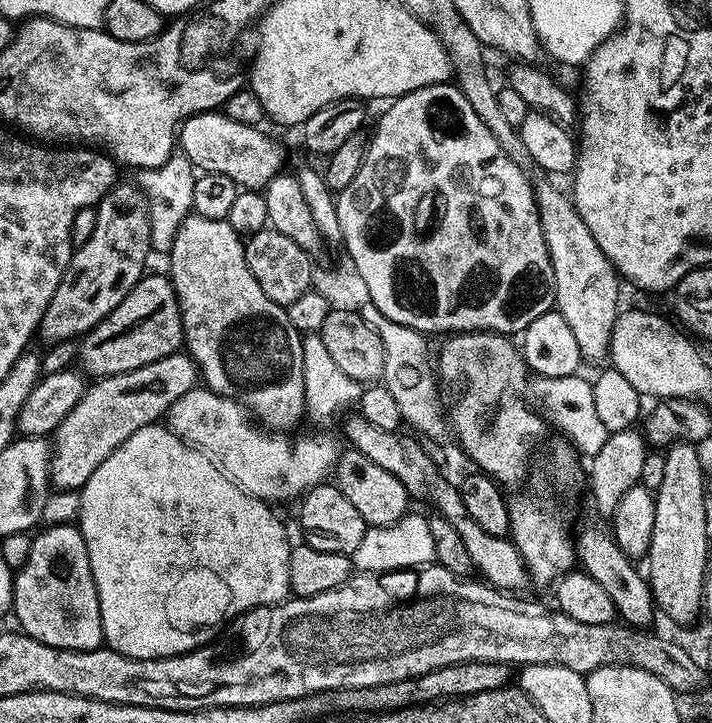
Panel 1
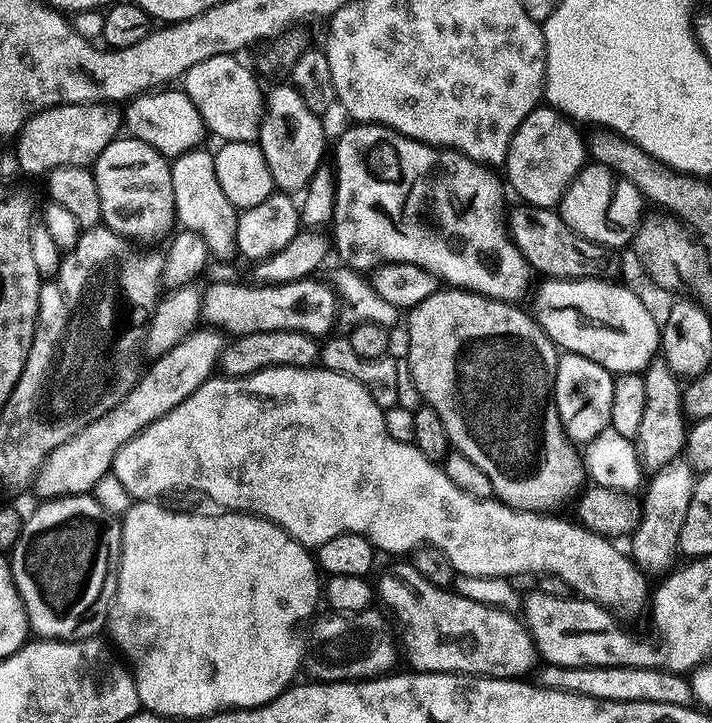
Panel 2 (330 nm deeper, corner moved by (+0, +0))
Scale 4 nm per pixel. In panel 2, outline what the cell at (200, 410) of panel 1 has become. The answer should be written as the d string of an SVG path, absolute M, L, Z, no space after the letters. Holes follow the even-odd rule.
M278 366L277 368L267 368L261 372L255 372L249 376L226 376L223 374L213 375L211 380L206 381L202 386L198 386L198 390L194 390L194 394L190 394L190 398L186 398L182 402L178 402L178 406L174 406L174 410L170 410L170 414L166 414L162 418L158 418L150 426L146 426L146 430L137 432L134 438L130 438L125 442L125 444L116 451L116 457L112 463L111 475L118 478L118 482L122 482L122 486L126 486L126 490L129 494L132 495L133 501L138 500L156 500L157 498L164 498L167 492L201 492L208 500L213 500L217 504L217 509L227 510L229 512L245 512L248 516L261 516L263 520L269 520L274 522L282 530L286 530L291 536L293 536L299 544L305 546L318 546L322 542L330 542L330 538L338 538L338 534L362 534L366 537L367 540L372 544L372 547L379 550L381 553L384 552L408 552L411 553L413 550L427 545L430 548L437 548L442 550L442 554L446 554L446 558L450 558L452 563L452 572L459 574L460 576L503 576L505 578L516 578L516 575L519 572L536 572L535 574L551 574L562 578L562 582L566 582L569 586L569 589L577 597L594 600L598 604L603 604L609 609L617 610L623 604L636 604L640 599L643 598L649 593L650 584L646 581L645 573L641 572L639 568L636 567L635 560L632 559L631 555L627 551L619 552L615 548L613 541L606 536L600 536L596 532L591 532L591 530L586 529L579 522L571 522L568 520L563 520L562 517L556 516L560 514L545 514L543 512L523 512L517 508L512 508L508 504L502 503L501 500L495 498L489 498L483 500L482 498L474 498L470 494L466 494L462 490L458 490L458 486L454 486L454 482L450 482L450 478L446 478L443 467L437 461L426 458L426 454L422 454L422 450L416 448L415 443L407 444L406 442L394 442L394 438L390 438L390 434L386 430L386 422L384 421L384 409L378 406L378 402L374 402L374 398L370 398L370 394L364 387L361 386L358 382L354 382L350 378L346 378L346 374L338 374L337 372L332 372L328 368L323 366L313 366L310 368L291 368L290 366Z

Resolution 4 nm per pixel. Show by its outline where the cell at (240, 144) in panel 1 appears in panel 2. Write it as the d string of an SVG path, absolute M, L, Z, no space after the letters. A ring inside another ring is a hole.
M149 90L127 101L122 108L122 128L131 139L146 142L146 146L154 146L154 150L158 150L166 158L175 158L184 152L189 152L192 148L199 147L203 141L200 139L206 136L206 129L203 118L198 114L194 104L190 102L188 95L183 90L168 91L172 90Z

